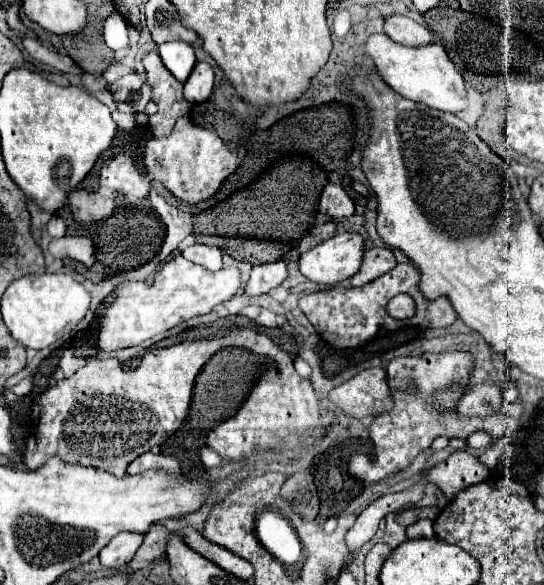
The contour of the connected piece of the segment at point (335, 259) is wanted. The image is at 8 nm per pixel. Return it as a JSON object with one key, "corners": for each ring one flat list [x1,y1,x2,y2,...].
{"corners":[[346,231,318,243,300,255,298,267,304,277,320,285,338,285,358,273,364,257,364,239,358,233]]}

